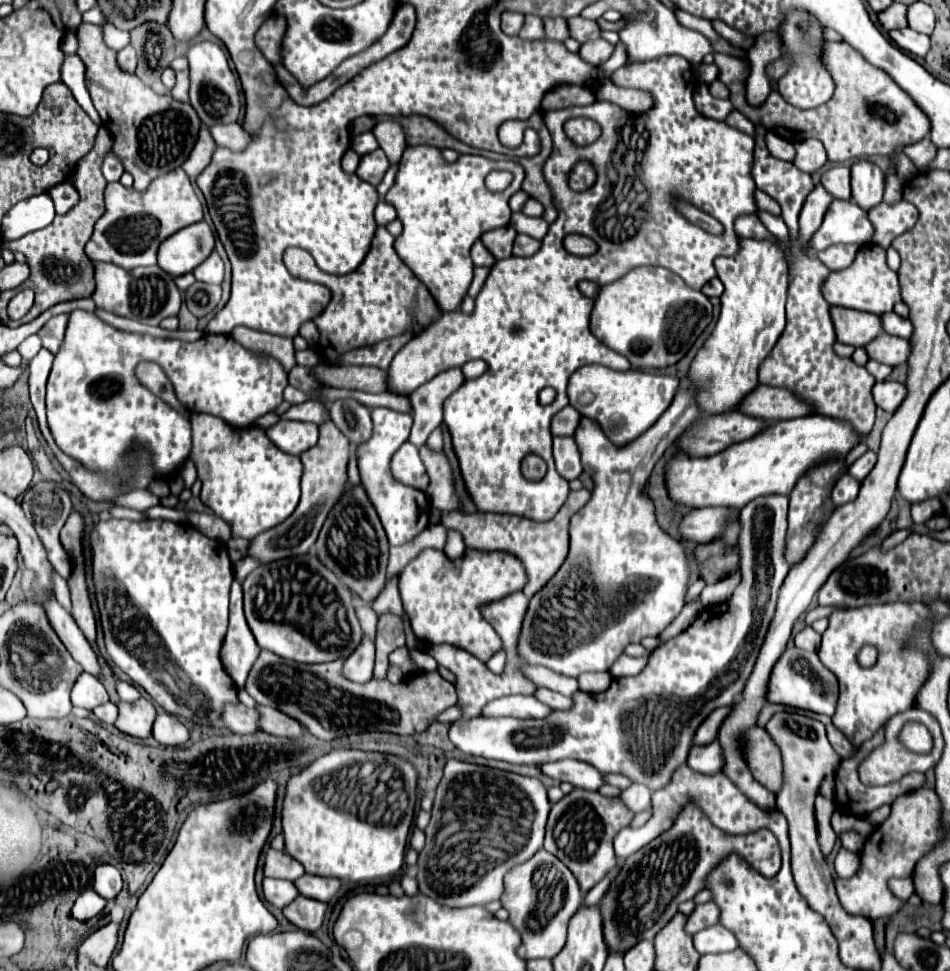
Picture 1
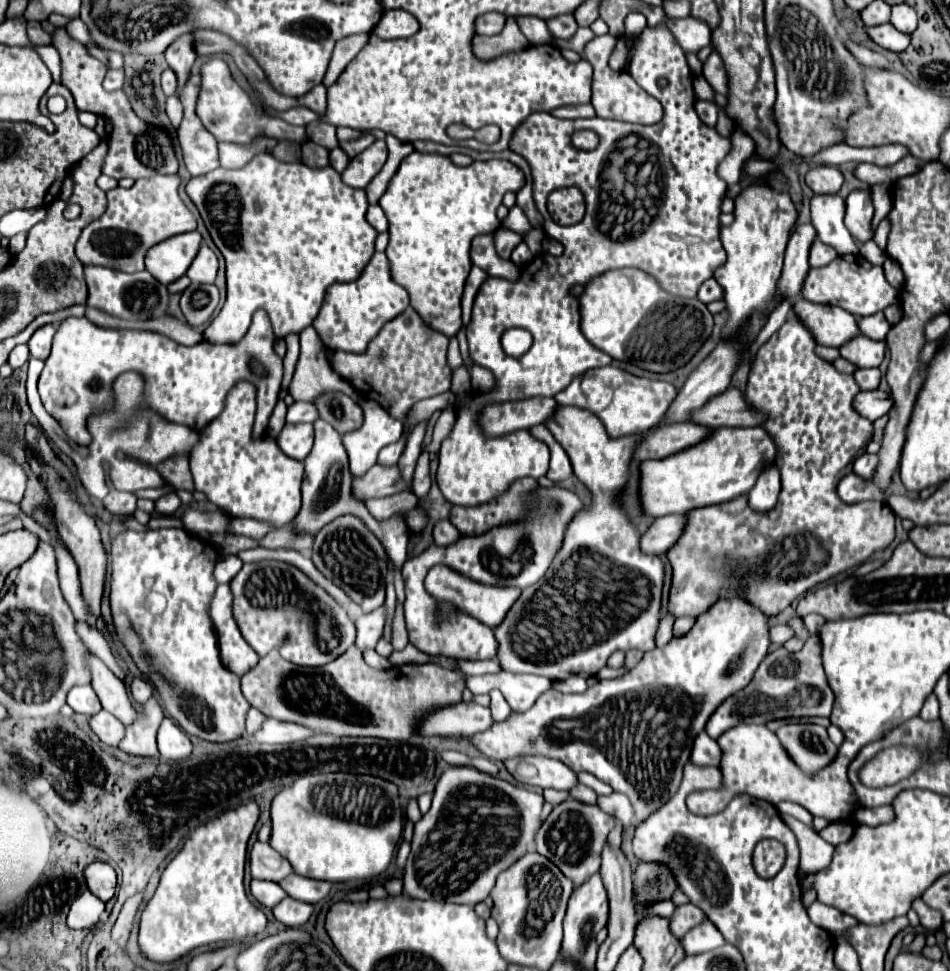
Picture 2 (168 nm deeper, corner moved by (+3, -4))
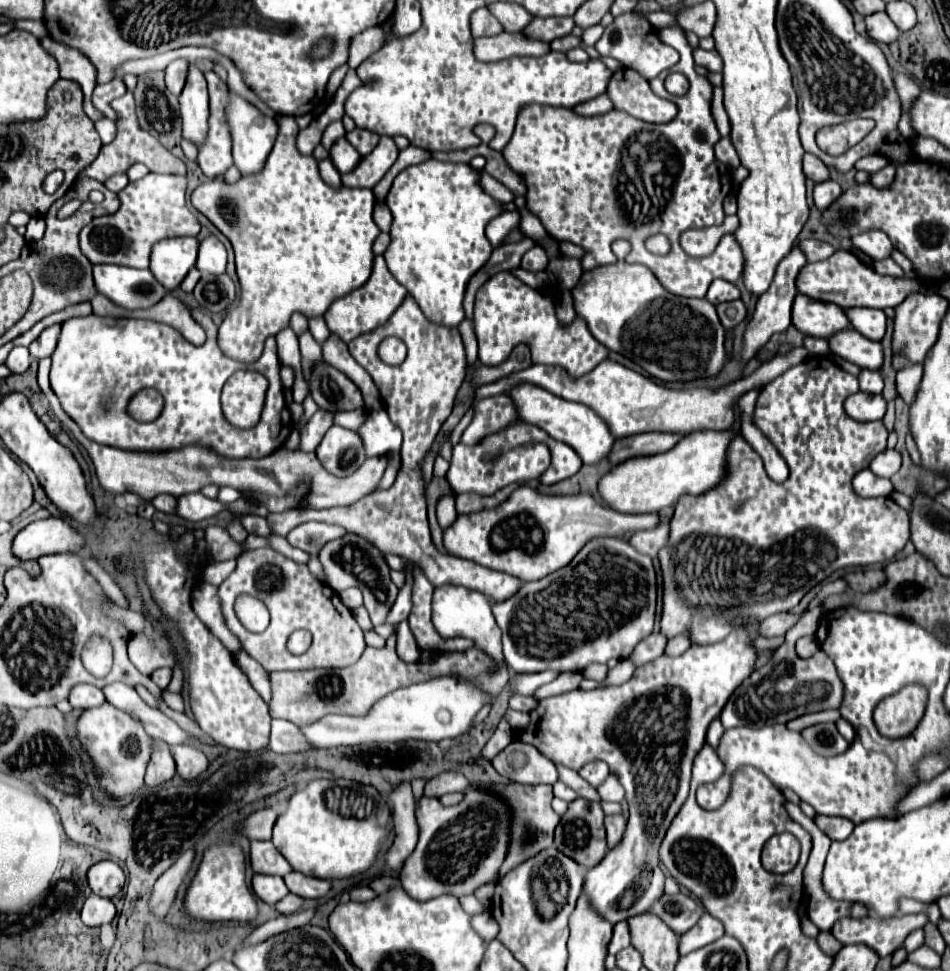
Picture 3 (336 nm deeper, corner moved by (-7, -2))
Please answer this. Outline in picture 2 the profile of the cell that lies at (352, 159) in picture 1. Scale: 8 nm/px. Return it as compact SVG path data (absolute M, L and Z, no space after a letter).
M334 148L330 150L330 166L336 170L336 172L342 172L346 166L348 166L348 156L344 154L342 148Z

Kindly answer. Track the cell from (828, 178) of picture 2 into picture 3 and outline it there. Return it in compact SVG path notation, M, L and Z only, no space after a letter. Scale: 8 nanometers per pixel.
M804 154L804 174L814 182L830 180L830 168L812 154Z

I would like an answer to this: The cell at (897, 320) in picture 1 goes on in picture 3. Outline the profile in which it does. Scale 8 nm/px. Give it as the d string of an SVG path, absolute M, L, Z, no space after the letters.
M850 308L846 310L848 320L854 330L864 334L870 340L882 340L886 334L886 314L884 310L872 308Z

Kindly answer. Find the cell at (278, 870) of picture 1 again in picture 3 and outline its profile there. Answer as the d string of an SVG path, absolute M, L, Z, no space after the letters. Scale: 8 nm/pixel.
M254 840L250 844L250 862L252 870L256 874L276 874L276 876L286 876L292 872L292 866L282 854L276 850L272 842L258 842Z

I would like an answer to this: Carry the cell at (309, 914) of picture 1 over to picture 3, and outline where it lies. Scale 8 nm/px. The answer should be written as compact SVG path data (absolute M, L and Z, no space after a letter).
M288 894L276 904L276 910L280 914L294 914L294 912L298 912L302 908L302 904L304 904L304 898L300 898L296 894Z

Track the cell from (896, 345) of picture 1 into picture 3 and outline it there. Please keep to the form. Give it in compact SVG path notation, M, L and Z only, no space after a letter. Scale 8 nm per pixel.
M856 330L838 332L828 342L830 342L830 350L836 356L840 356L860 368L870 368L870 370L882 368L882 362L884 362L882 344L868 340L866 336L862 336Z

